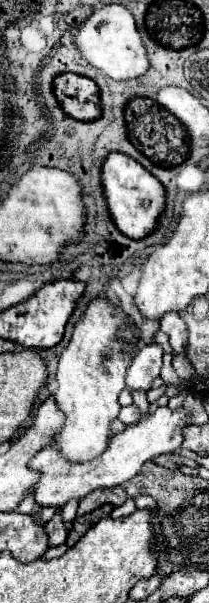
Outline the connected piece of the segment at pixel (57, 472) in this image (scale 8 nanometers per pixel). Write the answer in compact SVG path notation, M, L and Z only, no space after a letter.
M158 408L156 412L148 412L140 422L136 424L128 424L122 432L112 434L108 440L106 450L90 460L90 462L66 462L66 458L58 452L56 446L46 446L42 448L32 460L30 460L30 468L40 470L42 478L40 482L32 488L36 502L40 506L54 506L54 508L62 508L68 500L76 498L84 498L86 494L90 494L90 490L96 488L112 488L118 486L126 480L130 480L134 474L138 474L138 470L142 468L142 464L146 460L152 460L160 454L168 454L168 452L176 452L182 442L184 442L184 428L190 426L192 414L186 408L178 408L178 410L168 410L168 408Z

